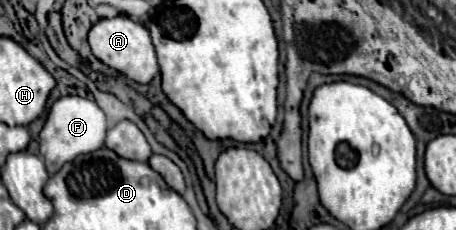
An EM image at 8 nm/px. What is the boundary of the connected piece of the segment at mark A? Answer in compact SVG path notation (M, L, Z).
M116 16L116 18L102 18L92 26L88 32L88 44L92 46L92 54L102 60L106 66L122 72L134 82L148 84L158 74L158 60L156 50L152 46L150 34L144 24L132 22L128 16Z

